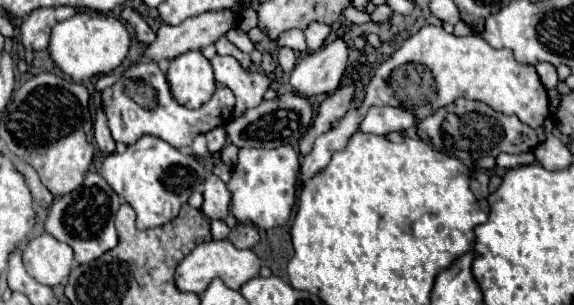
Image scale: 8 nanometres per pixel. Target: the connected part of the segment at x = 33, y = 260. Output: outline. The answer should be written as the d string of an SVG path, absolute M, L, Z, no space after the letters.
M50 234L32 238L24 248L26 272L46 286L56 286L68 278L74 262L74 252L68 244L58 242Z

